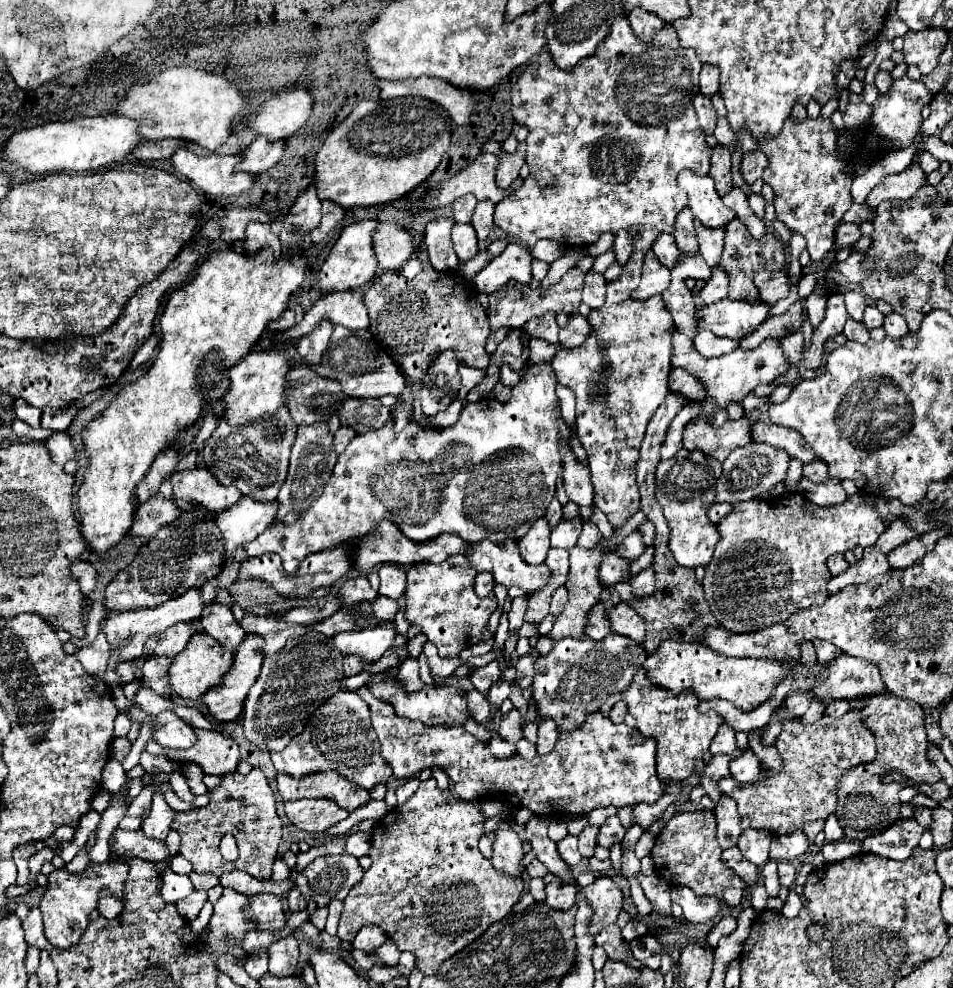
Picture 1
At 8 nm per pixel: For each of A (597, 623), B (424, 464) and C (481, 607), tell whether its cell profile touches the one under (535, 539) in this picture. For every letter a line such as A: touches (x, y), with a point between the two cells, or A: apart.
A: apart
B: touches (530, 525)
C: apart

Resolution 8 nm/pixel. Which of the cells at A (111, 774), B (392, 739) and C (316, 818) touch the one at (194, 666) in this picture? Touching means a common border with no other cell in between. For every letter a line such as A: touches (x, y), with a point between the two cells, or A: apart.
A: apart
B: apart
C: apart

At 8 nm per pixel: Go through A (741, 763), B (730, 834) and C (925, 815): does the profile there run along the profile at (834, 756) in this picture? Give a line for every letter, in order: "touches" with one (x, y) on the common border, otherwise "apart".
A: touches (751, 781)
B: touches (734, 801)
C: apart

